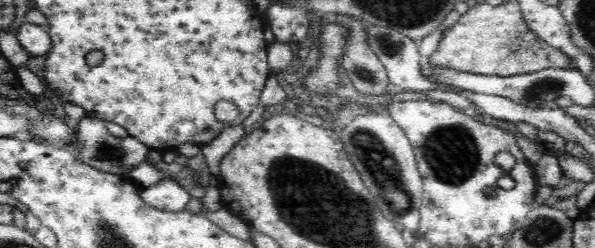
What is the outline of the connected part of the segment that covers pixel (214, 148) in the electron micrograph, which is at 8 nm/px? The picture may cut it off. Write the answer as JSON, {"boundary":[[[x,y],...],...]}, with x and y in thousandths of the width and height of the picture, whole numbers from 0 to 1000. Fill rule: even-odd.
{"boundary":[[[388,500],[378,520],[373,520],[373,532],[368,532],[368,544],[360,565],[338,585],[338,609],[346,637],[356,710],[368,710],[368,661],[373,637],[376,637],[410,548],[408,500]]]}

